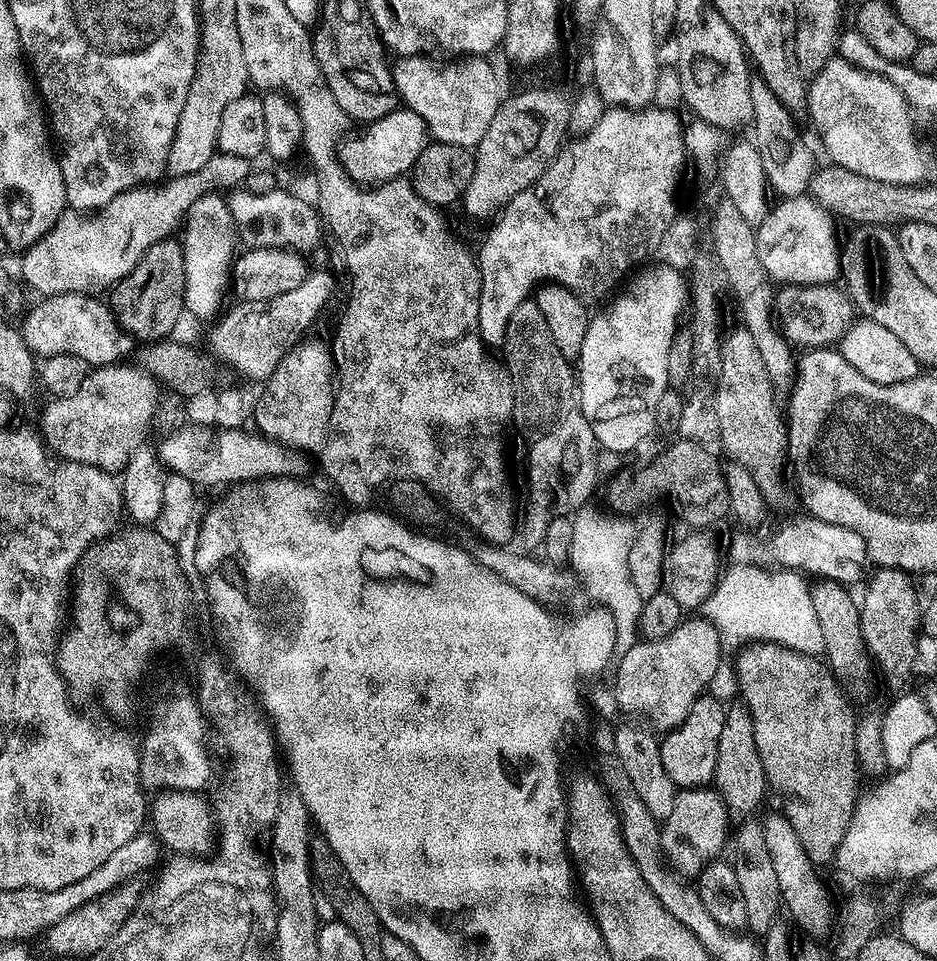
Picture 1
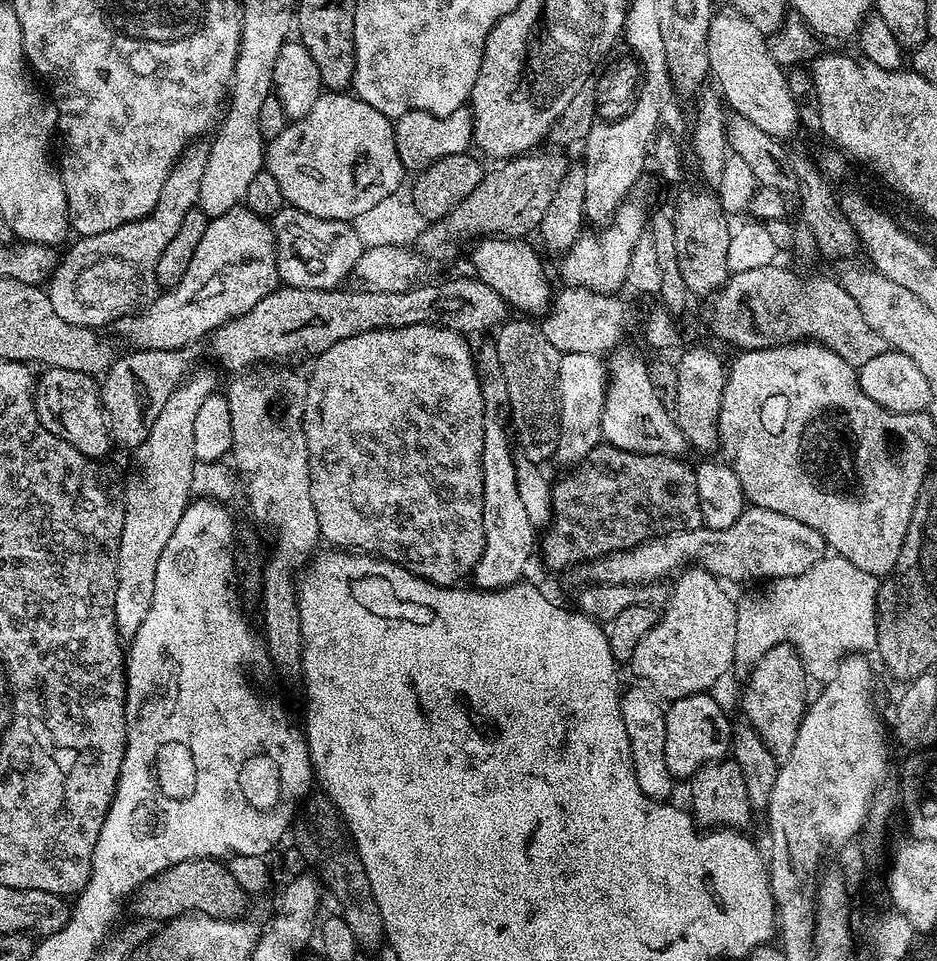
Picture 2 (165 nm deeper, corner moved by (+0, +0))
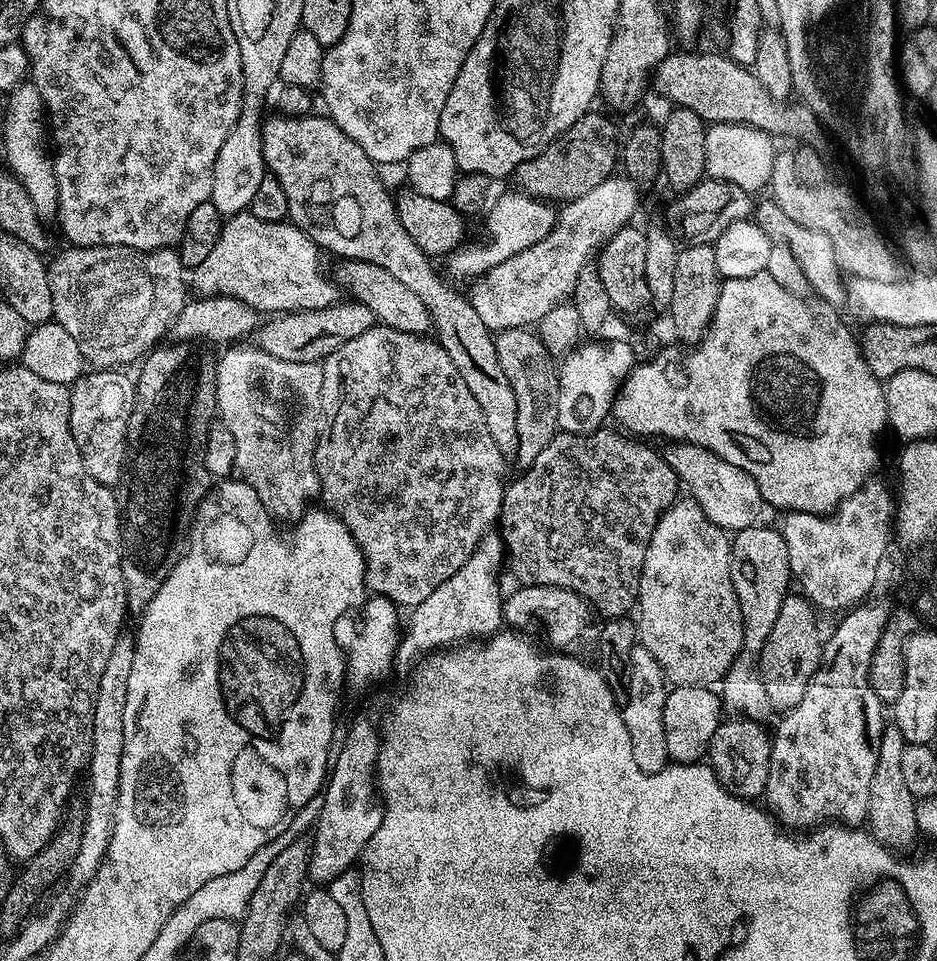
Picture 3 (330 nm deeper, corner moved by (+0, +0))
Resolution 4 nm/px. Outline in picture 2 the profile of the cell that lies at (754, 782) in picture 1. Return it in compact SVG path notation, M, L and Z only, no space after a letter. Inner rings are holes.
M778 644L766 651L764 657L751 665L748 681L744 684L744 693L740 696L740 708L744 711L743 719L752 725L752 729L765 740L769 746L785 736L791 742L796 737L797 718L804 715L804 680L806 673L799 654L789 644ZM783 716L788 716L783 720ZM793 716L793 717L792 717Z

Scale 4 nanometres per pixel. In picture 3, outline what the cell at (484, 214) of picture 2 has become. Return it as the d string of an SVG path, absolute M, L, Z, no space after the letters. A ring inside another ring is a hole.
M590 110L558 139L551 140L534 158L522 162L514 173L515 187L526 196L545 202L567 202L582 198L594 186L613 175L618 164L618 140L612 124L596 110Z

